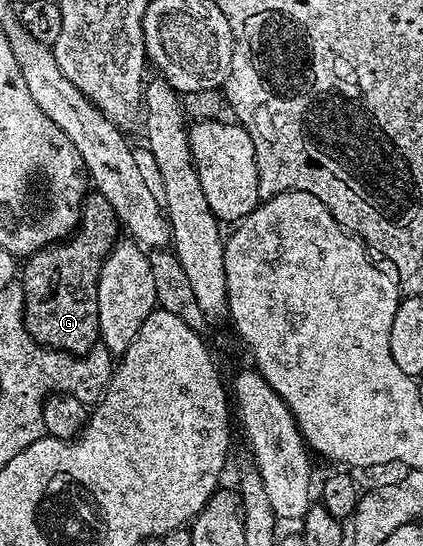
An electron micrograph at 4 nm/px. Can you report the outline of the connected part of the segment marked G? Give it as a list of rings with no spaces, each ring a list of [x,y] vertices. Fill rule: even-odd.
[[[93,191],[81,206],[81,219],[72,234],[27,258],[19,273],[25,292],[25,326],[39,344],[74,355],[84,355],[98,344],[99,271],[118,239],[119,222],[111,203],[102,193]]]

